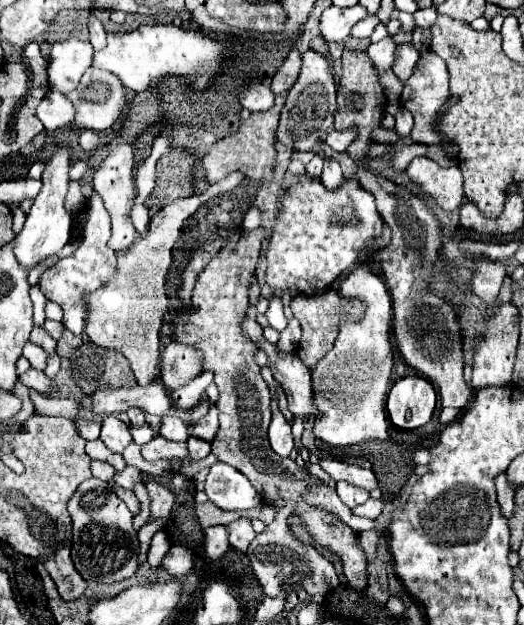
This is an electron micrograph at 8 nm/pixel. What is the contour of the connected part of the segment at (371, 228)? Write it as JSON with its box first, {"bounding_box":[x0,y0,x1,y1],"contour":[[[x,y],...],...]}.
{"bounding_box":[265,175,383,332],"contour":[[[301,175],[297,185],[281,191],[281,207],[283,207],[281,213],[273,221],[271,243],[267,247],[269,267],[265,273],[265,281],[275,289],[275,295],[269,301],[267,319],[269,319],[269,325],[278,332],[282,332],[288,324],[287,317],[283,315],[281,291],[287,291],[295,285],[297,291],[305,295],[323,293],[333,283],[333,279],[337,279],[343,271],[347,271],[351,265],[357,263],[359,253],[365,251],[365,241],[381,235],[381,227],[383,227],[381,225],[383,219],[375,209],[375,199],[355,181],[345,181],[341,189],[327,191],[319,179],[309,179],[307,175]]]}

